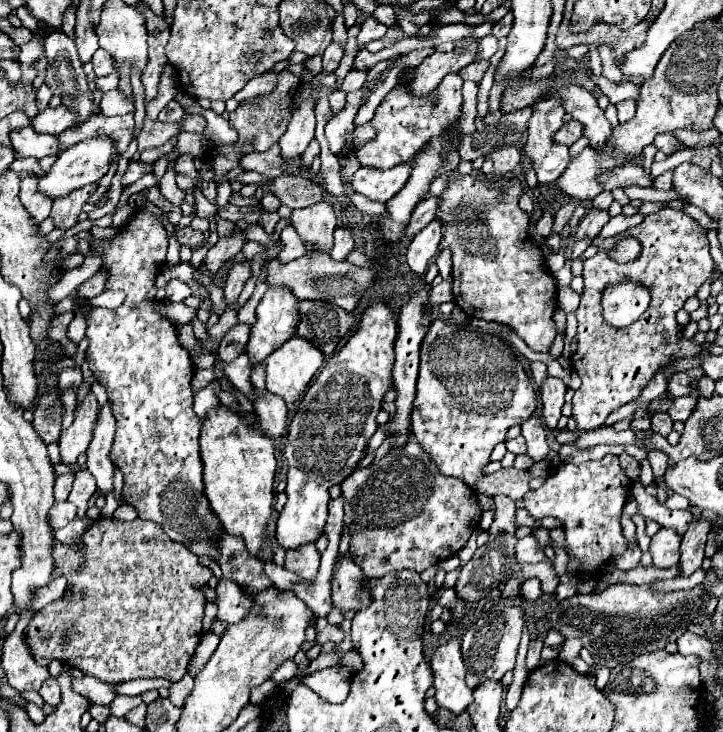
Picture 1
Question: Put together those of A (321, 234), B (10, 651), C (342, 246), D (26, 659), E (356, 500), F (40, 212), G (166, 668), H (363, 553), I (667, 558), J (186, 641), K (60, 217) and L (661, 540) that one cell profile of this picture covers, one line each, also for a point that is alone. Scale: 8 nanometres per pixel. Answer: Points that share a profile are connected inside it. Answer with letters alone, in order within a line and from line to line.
A
B D
C
E H
F
G J
I L
K

